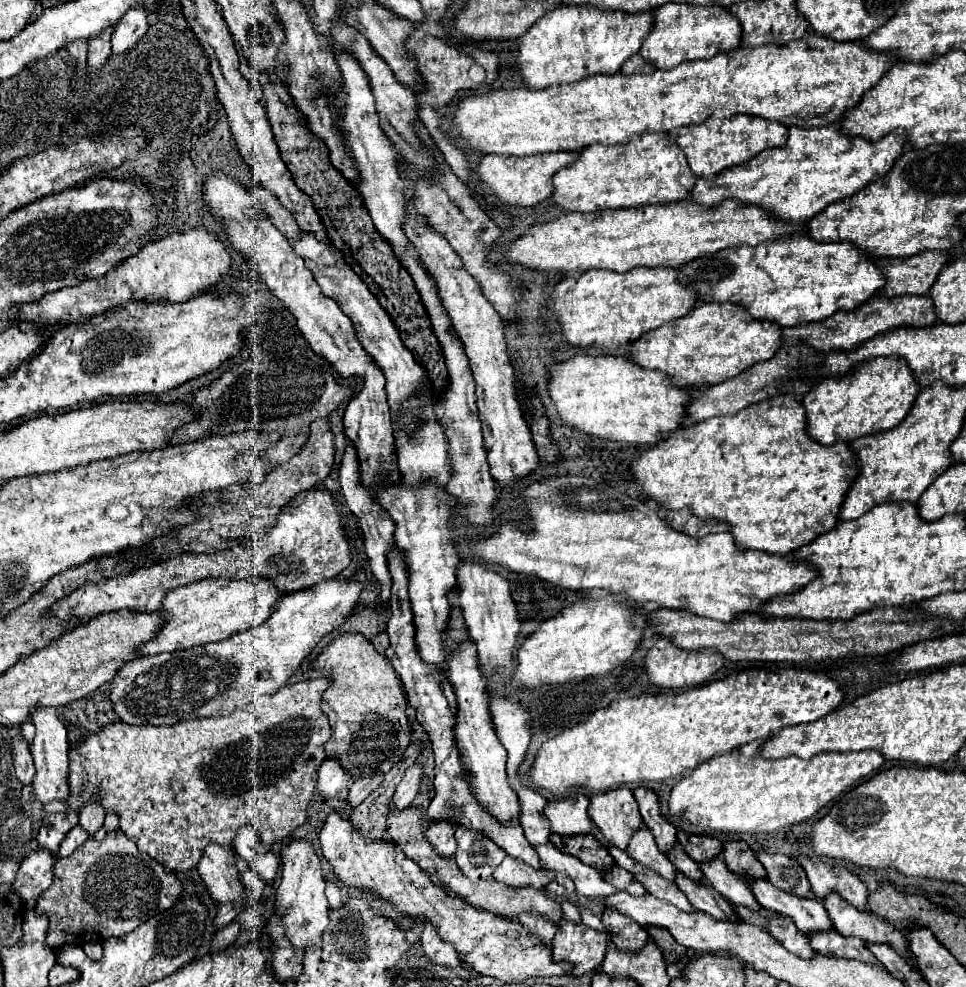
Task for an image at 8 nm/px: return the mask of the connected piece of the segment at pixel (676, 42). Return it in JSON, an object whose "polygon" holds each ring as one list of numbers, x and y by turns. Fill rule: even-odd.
{"polygon":[[669,3,665,7,661,5,661,9,653,9,651,15,653,27,643,41,639,55,657,69,669,69,689,59,709,59,721,51,737,49,741,41,741,25,727,13,725,7,695,7,687,3]]}

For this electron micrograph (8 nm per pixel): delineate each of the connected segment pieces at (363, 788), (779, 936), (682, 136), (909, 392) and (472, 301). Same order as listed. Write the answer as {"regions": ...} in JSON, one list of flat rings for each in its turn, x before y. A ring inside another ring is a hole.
{"regions":[[[375,775,375,777,367,777,367,779,357,779,353,781,351,789,349,789,349,805,355,809,371,791,375,791,379,787,379,783,383,781,383,775]],[[735,907,737,915,741,917,741,921,749,921,749,923,763,923,765,921,765,929,791,953,803,957,803,959,813,959,815,957,815,951,811,949,809,945,809,937,801,935,797,931,797,927,793,925,793,921,789,921,789,917,783,917,779,913,773,913,773,911,767,911,767,909,761,909,759,913,755,911,749,911,745,907]],[[733,115,731,119,707,119,701,125,689,125,679,129,676,144,685,151,691,171,697,177,715,177,727,167,735,167,743,161,749,161,757,153,769,147,785,145,787,127,779,123,765,121,755,115]],[[875,357,857,367,855,373,841,379,825,377,813,385,813,391,803,397,803,407,807,411,807,435,821,445,833,445,837,441,847,443,863,435,887,431,901,423,901,419,909,413,917,393,919,385,901,357]],[[407,185,405,189,407,199,407,217,403,223,405,235,409,241,417,247,425,269,431,273,439,287,441,301,453,321,453,327,457,329,465,353,471,363,473,379,477,383,477,407,479,407,479,419,483,423,483,437,485,437,485,449,487,459,491,465,491,475,497,483,509,485,513,479,521,479,529,475,537,467,537,449,533,445,533,435,529,429,529,423,525,421,519,403,515,399,515,379,513,369,509,365,507,347,503,341,503,321,501,315,493,309,493,305,481,295,479,283,465,271,461,257,451,249,445,237,431,231,425,225,425,219,421,219,415,213,413,203,413,185]]]}

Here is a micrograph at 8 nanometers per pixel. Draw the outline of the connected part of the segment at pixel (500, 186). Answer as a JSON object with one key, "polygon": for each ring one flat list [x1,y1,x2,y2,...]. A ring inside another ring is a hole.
{"polygon":[[557,151,557,153,543,153,543,155,527,155,527,157,503,157,503,155,483,155,477,165,479,183,485,191,489,191,493,197,503,201,505,205,515,207,531,207,539,201,551,197,553,185,551,175,575,161,573,151]]}

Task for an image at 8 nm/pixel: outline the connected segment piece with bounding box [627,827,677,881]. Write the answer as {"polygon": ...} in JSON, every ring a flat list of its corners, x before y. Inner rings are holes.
{"polygon":[[641,827,629,841,629,847,627,847,627,853,629,857,633,857,637,863,641,865,647,865,649,869,653,869,655,873,659,873,661,877,669,879,669,881,675,881,675,867,671,865,671,861,665,857,665,853,659,851,659,847,655,845,655,839,653,835,649,833,649,829]]}

